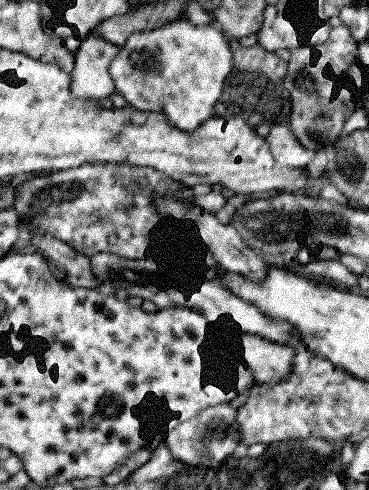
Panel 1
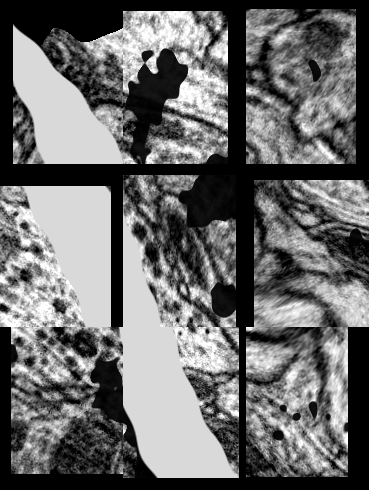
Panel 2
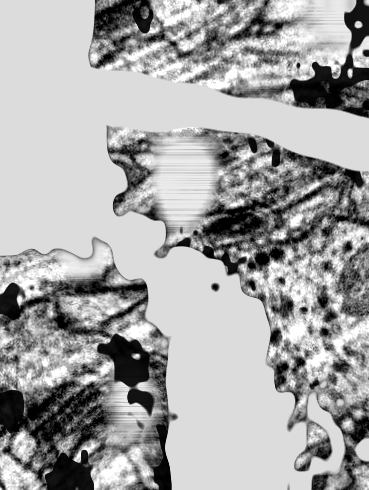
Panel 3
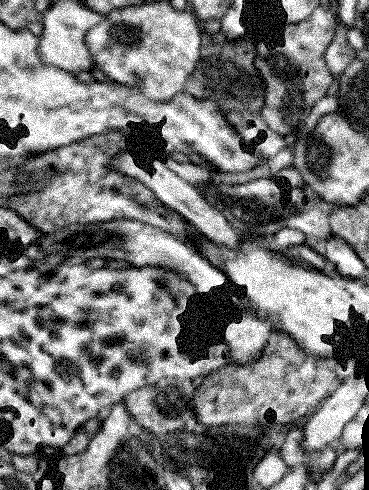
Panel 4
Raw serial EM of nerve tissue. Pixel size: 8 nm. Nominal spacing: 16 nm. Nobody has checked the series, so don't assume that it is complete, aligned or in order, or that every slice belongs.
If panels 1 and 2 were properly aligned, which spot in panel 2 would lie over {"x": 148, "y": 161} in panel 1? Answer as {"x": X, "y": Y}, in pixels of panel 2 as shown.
{"x": 254, "y": 145}

